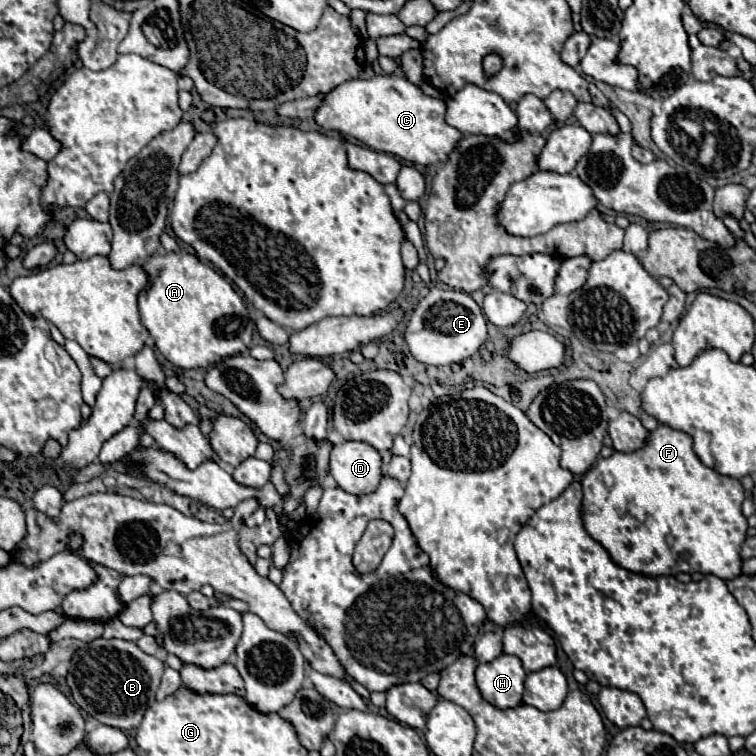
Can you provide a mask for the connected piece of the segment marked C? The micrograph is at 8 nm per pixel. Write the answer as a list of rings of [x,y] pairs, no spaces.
[[[375,75],[371,79],[349,79],[333,87],[315,111],[315,123],[323,129],[355,137],[367,147],[397,155],[399,159],[433,165],[453,151],[461,133],[445,123],[445,103],[425,95],[417,85],[399,75]]]

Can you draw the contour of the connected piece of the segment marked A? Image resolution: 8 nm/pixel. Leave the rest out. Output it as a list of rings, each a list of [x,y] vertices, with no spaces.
[[[183,251],[153,255],[143,267],[149,273],[149,285],[139,293],[141,321],[157,349],[173,365],[181,369],[211,367],[225,357],[249,353],[255,323],[243,299],[223,275],[201,263],[195,255]]]

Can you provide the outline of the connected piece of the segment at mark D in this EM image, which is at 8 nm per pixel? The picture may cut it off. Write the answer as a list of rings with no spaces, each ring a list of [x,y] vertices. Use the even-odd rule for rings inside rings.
[[[361,441],[335,445],[329,465],[329,473],[335,477],[337,485],[351,495],[373,493],[383,479],[379,451]]]

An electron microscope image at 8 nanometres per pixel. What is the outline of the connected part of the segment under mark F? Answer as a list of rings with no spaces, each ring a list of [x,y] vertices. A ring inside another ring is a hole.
[[[659,425],[649,433],[643,447],[631,453],[615,451],[607,459],[599,459],[581,479],[583,485],[583,525],[585,531],[601,543],[611,559],[637,575],[663,577],[677,573],[711,573],[719,579],[741,575],[741,545],[747,537],[747,517],[741,511],[745,489],[739,479],[719,475],[705,467],[693,451],[693,439],[667,425]],[[677,543],[685,545],[685,553],[677,553]]]

